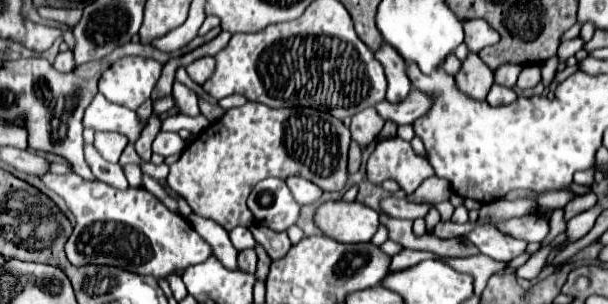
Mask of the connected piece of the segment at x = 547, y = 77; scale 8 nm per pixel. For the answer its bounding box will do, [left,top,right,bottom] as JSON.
[541,56,559,93]

